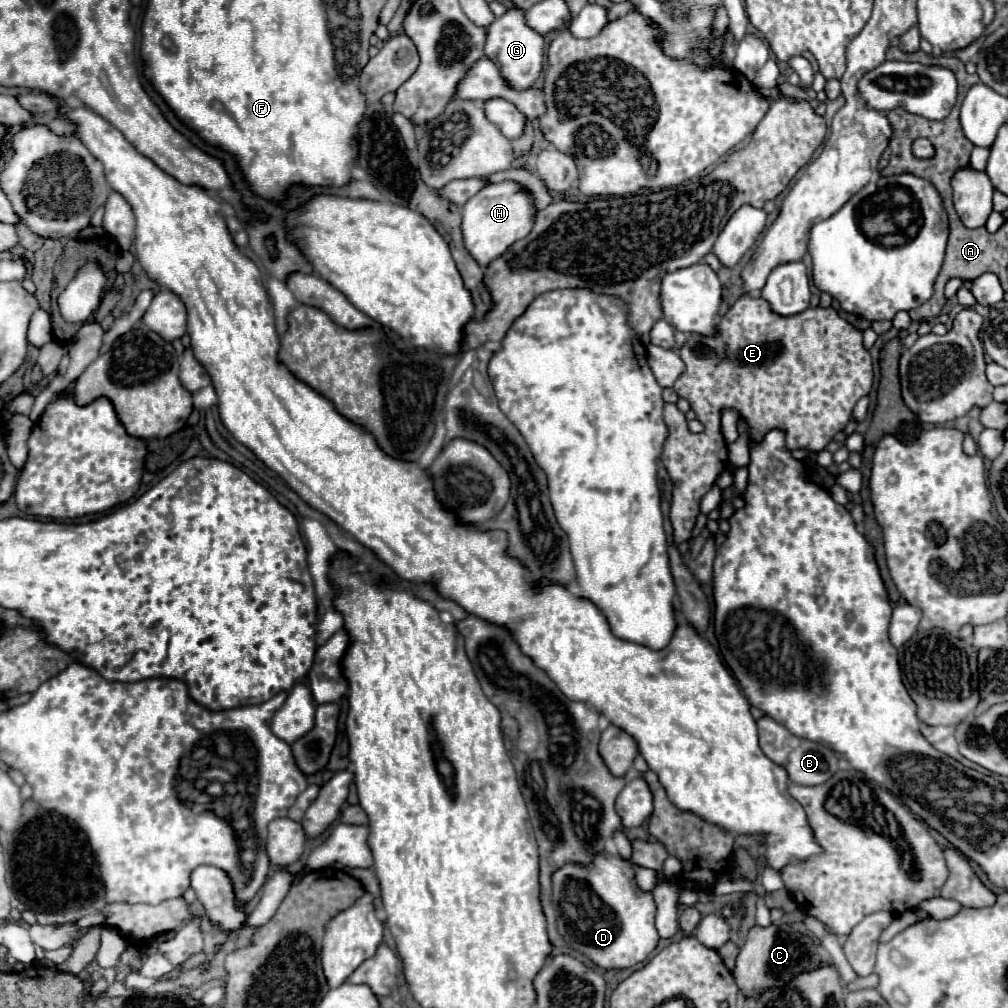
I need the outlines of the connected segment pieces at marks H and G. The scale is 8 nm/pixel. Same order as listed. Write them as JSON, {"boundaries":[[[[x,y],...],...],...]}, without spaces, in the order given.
{"boundaries":[[[[503,181],[503,183],[491,183],[483,187],[477,195],[473,195],[463,205],[463,223],[461,233],[465,241],[465,249],[471,253],[471,257],[481,265],[489,265],[489,261],[497,259],[509,245],[513,245],[517,239],[527,237],[533,229],[535,221],[535,205],[529,197],[529,193],[517,185],[515,181]]],[[[521,9],[507,11],[503,17],[497,17],[487,29],[485,57],[499,67],[501,77],[505,77],[509,87],[517,91],[525,91],[533,87],[535,79],[541,75],[543,69],[543,53],[545,53],[545,41],[537,31],[525,25],[525,17]]]]}

